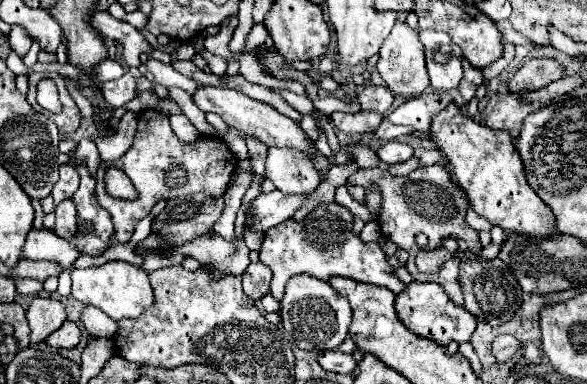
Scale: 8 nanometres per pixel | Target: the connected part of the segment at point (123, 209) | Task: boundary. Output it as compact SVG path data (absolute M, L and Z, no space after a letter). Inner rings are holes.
M157 109L141 111L137 121L139 121L139 129L131 149L113 163L102 162L101 169L97 173L97 191L95 191L97 201L101 207L105 207L111 213L115 225L115 239L121 243L127 243L131 239L135 223L141 221L145 215L149 215L151 207L161 197L181 197L199 191L205 191L211 197L221 197L235 171L235 157L225 145L225 141L213 137L201 137L195 143L183 143L175 137L169 125L169 117ZM109 165L119 165L121 171L131 179L137 191L135 201L115 199L107 193L104 176Z

